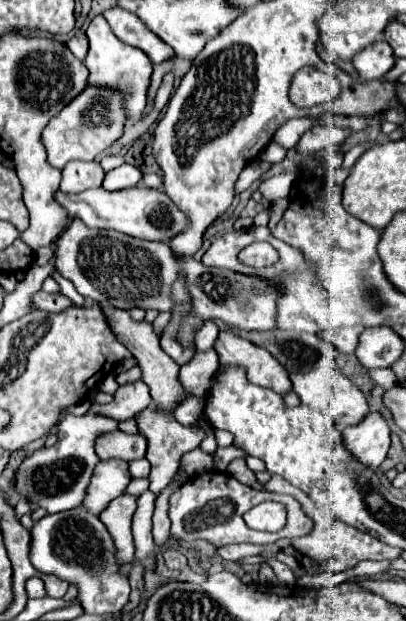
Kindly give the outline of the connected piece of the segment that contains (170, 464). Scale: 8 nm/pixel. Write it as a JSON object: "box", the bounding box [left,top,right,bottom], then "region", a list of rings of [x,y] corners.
{"box":[137,406,205,496],"region":[[[149,406],[145,412],[141,412],[141,414],[137,416],[137,424],[139,424],[141,434],[145,434],[147,440],[149,440],[149,446],[147,446],[147,460],[151,462],[149,490],[151,490],[155,496],[159,496],[159,494],[163,492],[163,488],[169,484],[171,476],[177,472],[177,468],[179,468],[179,458],[181,458],[185,452],[197,448],[205,434],[203,434],[203,430],[201,430],[199,426],[193,426],[193,428],[181,426],[173,416],[161,414],[161,412],[157,412],[153,406]]]}

